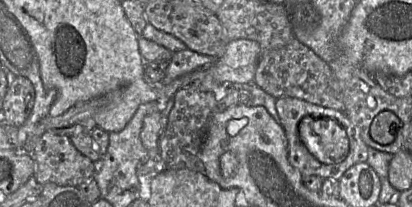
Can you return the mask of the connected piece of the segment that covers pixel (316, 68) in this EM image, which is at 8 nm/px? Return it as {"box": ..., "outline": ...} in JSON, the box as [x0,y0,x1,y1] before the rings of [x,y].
{"box":[253,38,344,111],"outline":[[[296,38],[281,48],[261,50],[253,83],[275,98],[295,97],[344,111],[340,83],[335,80],[329,64]]]}

